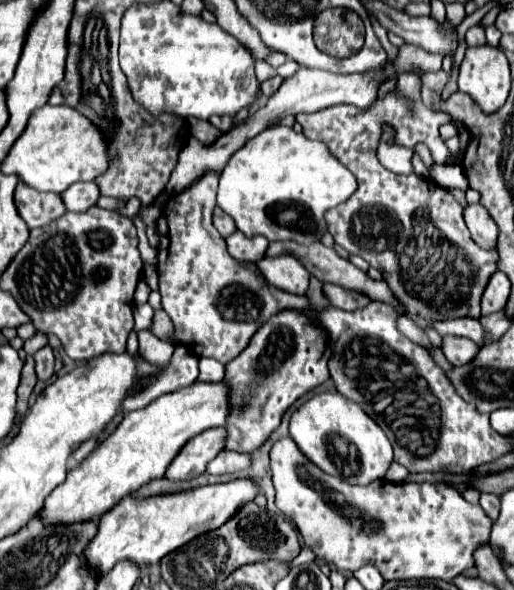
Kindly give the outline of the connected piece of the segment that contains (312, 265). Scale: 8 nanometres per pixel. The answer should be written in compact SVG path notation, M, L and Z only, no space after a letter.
M271 243L265 255L267 255L267 257L293 255L293 257L297 257L297 259L303 263L303 267L305 267L311 275L315 275L319 281L335 283L335 285L341 285L341 287L345 287L345 289L349 289L349 291L357 291L357 293L369 297L371 301L383 301L383 303L389 303L399 315L405 315L405 307L403 307L403 303L395 297L395 293L391 291L391 287L389 287L383 279L381 279L381 281L371 279L367 273L363 273L361 269L357 269L349 259L339 257L339 255L335 253L335 249L329 249L329 247L321 245L321 243L313 243L313 247L301 247L301 245L297 245L297 243Z

